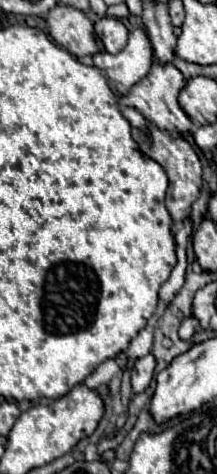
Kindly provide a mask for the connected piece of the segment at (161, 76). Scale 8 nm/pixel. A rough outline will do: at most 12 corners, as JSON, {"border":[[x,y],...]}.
{"border":[[152,61],[120,105],[158,129],[192,131],[178,105],[184,85],[174,63]]}

